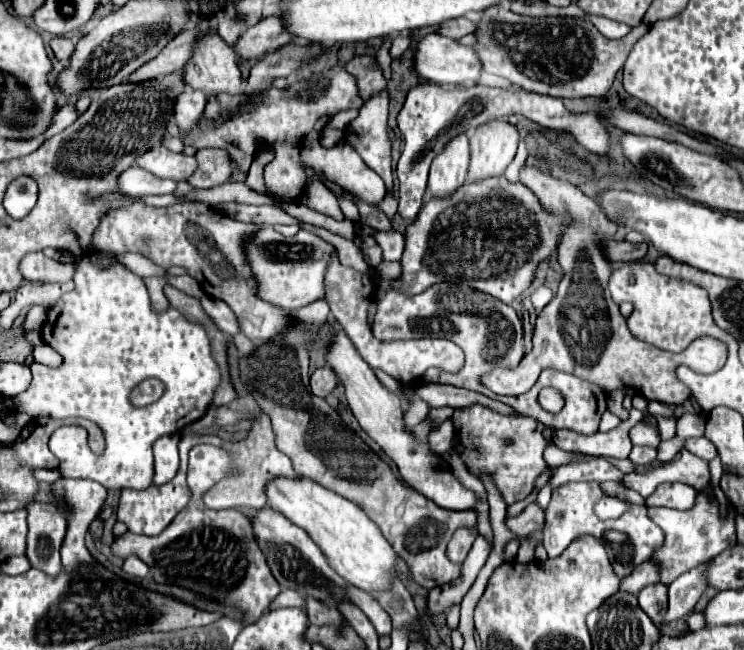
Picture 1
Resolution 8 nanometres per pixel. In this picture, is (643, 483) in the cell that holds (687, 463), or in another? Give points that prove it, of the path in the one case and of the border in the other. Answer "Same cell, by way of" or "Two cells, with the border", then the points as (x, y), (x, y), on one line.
Same cell, by way of (669, 473)

